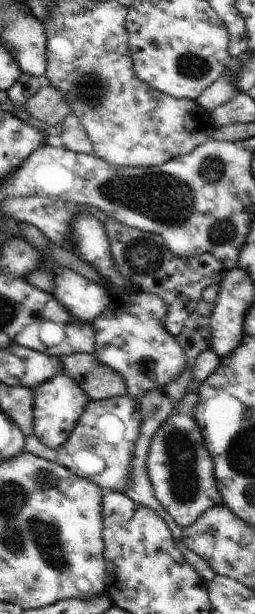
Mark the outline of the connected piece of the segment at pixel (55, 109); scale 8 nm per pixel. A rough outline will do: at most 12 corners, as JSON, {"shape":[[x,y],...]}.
{"shape":[[50,86],[24,105],[46,124],[63,124],[72,113],[62,93]]}

